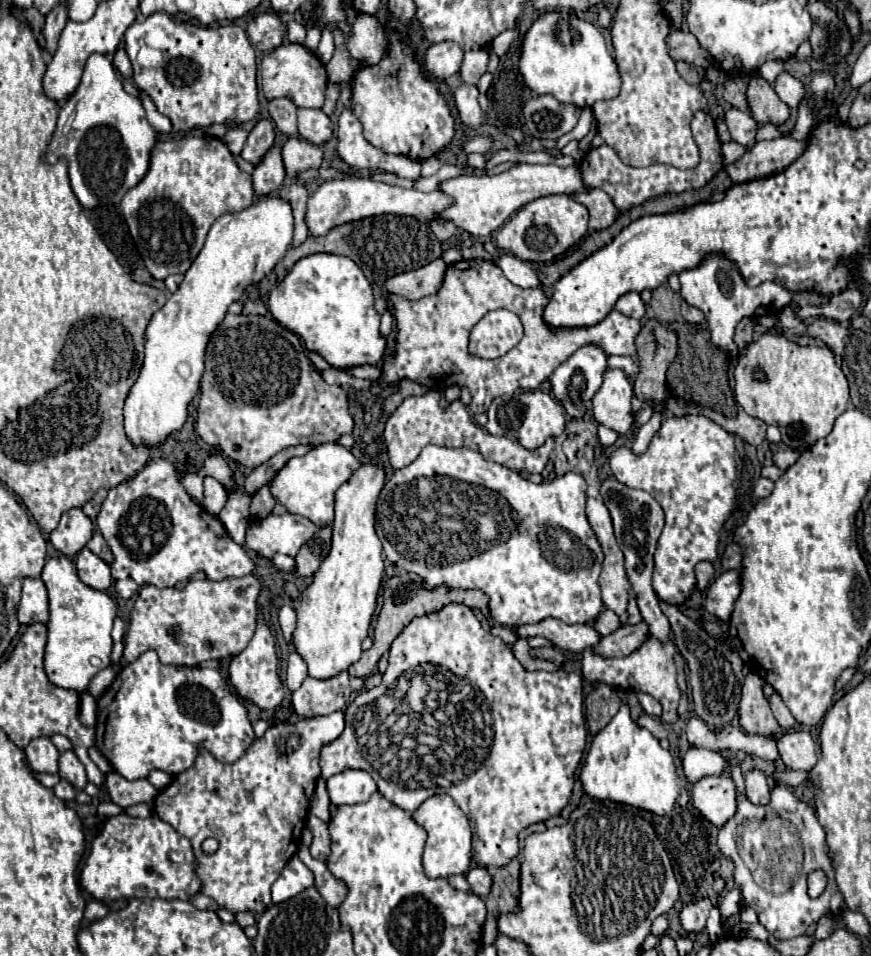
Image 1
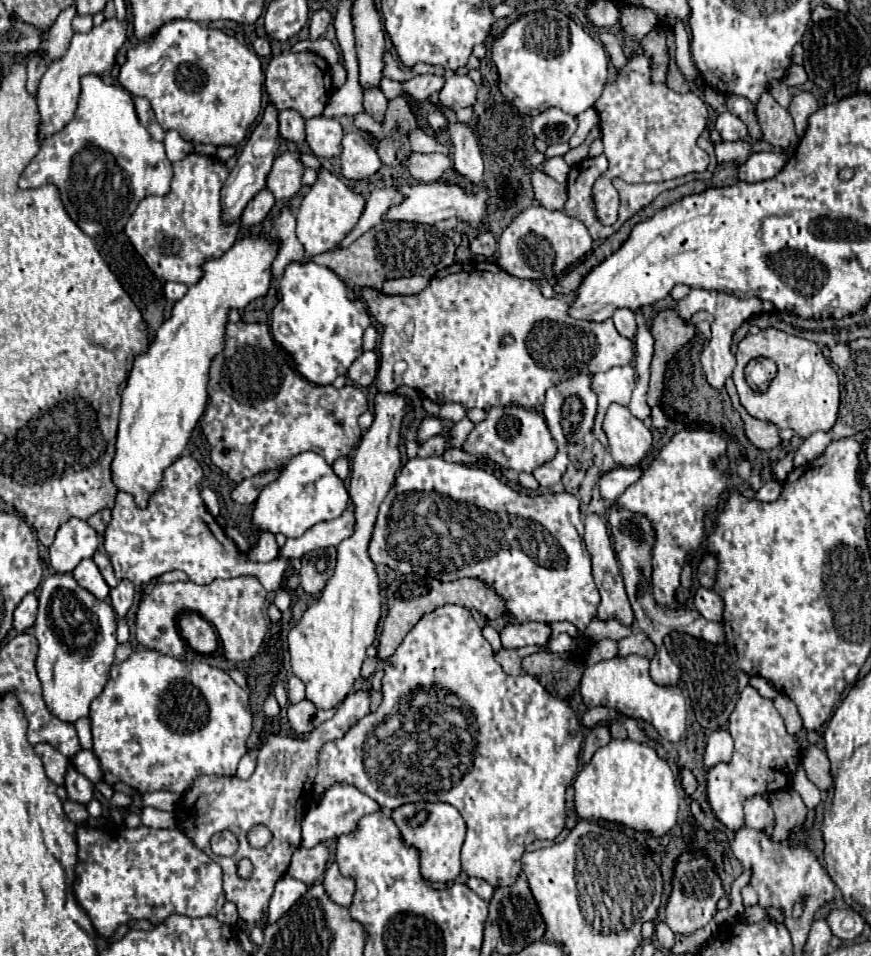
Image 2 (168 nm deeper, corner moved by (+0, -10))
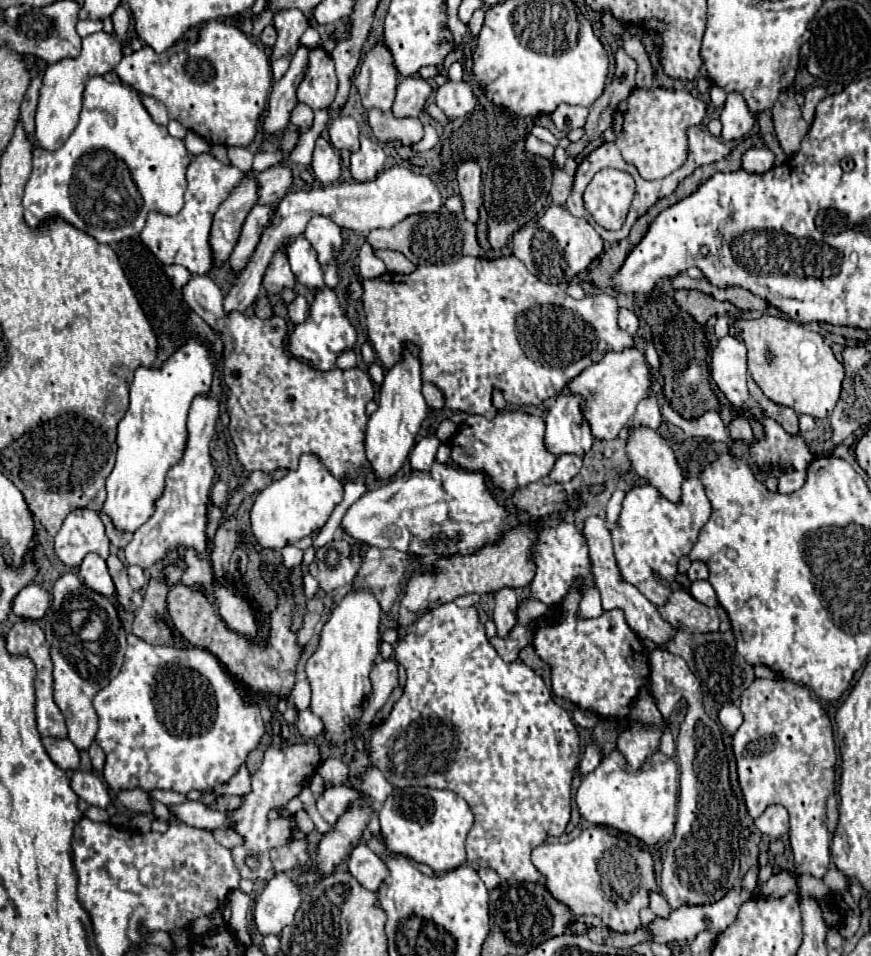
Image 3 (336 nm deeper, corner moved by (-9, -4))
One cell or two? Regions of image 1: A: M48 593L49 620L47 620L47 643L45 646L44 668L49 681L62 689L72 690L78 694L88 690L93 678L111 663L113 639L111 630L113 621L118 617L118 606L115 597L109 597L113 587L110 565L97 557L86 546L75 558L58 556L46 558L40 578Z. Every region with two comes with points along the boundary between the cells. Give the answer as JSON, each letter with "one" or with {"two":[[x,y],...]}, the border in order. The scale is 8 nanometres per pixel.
{"A":{"two":[[73,559],[77,575],[88,586],[108,591]]}}

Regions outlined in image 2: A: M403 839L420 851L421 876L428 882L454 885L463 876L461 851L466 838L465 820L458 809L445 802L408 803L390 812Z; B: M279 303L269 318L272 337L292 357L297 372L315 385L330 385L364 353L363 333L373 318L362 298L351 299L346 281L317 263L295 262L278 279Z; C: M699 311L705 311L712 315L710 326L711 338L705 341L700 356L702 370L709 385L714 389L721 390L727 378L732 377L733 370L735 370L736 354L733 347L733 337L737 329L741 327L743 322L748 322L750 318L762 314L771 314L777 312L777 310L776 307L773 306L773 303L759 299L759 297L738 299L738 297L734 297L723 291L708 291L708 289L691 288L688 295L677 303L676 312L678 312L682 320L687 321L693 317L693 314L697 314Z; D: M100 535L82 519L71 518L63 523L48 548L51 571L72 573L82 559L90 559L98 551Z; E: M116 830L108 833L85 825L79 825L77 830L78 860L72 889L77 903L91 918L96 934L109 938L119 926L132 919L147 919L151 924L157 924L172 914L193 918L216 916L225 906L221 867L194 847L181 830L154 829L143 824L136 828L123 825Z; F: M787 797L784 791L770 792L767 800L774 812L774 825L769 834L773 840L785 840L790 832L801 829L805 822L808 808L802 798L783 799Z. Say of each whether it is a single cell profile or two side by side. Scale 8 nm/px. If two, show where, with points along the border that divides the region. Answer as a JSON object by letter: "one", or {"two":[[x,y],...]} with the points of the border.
{"A":"one","B":"one","C":"one","D":"one","E":"one","F":"one"}

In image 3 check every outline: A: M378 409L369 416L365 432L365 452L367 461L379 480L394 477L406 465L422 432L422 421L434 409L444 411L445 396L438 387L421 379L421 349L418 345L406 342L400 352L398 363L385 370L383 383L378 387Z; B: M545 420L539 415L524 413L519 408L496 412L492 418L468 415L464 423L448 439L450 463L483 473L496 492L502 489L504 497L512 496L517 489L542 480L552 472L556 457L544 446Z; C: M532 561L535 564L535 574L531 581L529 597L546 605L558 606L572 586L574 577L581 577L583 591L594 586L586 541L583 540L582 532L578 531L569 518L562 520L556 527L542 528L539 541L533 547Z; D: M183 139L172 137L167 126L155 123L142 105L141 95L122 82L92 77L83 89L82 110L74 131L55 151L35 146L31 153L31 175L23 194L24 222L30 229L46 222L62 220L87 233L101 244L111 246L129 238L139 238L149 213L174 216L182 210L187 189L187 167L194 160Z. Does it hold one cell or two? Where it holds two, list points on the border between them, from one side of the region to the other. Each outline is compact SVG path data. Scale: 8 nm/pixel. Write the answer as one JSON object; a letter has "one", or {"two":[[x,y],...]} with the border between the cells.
{"A":{"two":[[423,382],[421,393],[430,411]]},"B":"one","C":"one","D":"one"}

